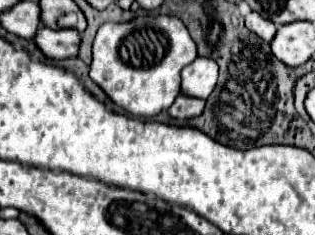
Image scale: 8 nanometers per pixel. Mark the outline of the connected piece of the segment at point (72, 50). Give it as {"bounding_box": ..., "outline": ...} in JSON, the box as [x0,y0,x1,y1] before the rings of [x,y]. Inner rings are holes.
{"bounding_box":[35,27,81,59],"outline":[[[41,27],[35,37],[37,47],[49,59],[71,59],[77,57],[81,47],[81,35],[73,29],[49,29]]]}

